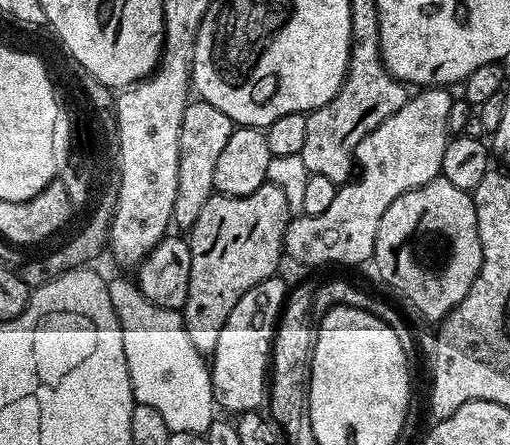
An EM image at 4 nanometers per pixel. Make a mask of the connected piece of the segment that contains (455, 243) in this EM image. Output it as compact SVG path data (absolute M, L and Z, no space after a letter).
M443 178L399 194L399 198L387 206L383 218L379 218L379 234L375 234L371 260L377 263L378 274L395 291L402 292L417 307L419 315L434 322L444 320L451 309L467 298L467 290L471 290L481 269L481 243L472 195L459 190L459 186L451 186L451 182Z

